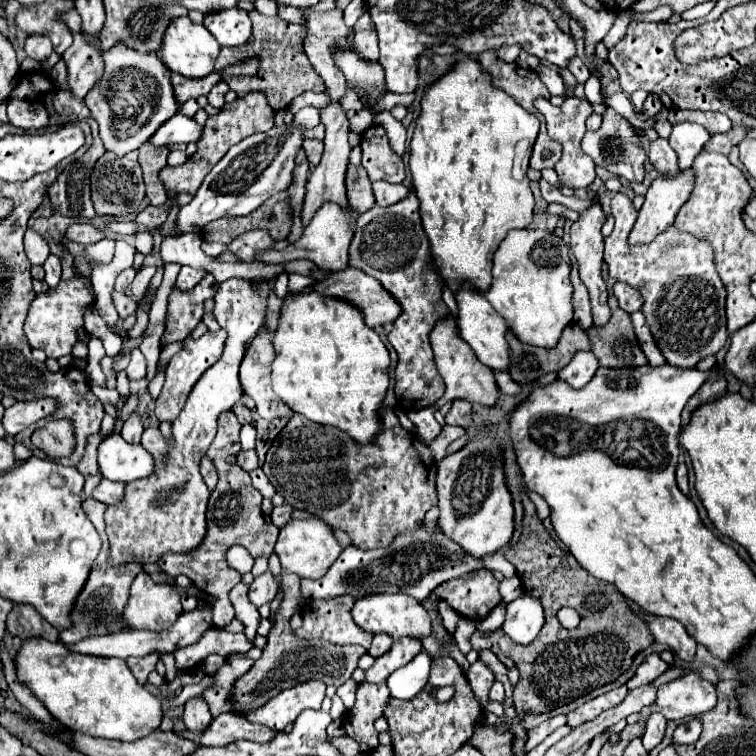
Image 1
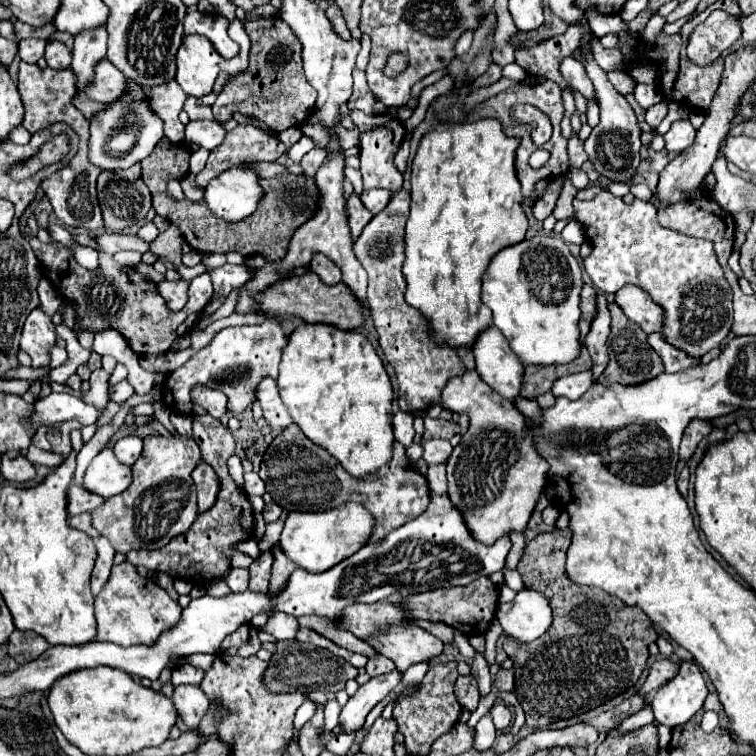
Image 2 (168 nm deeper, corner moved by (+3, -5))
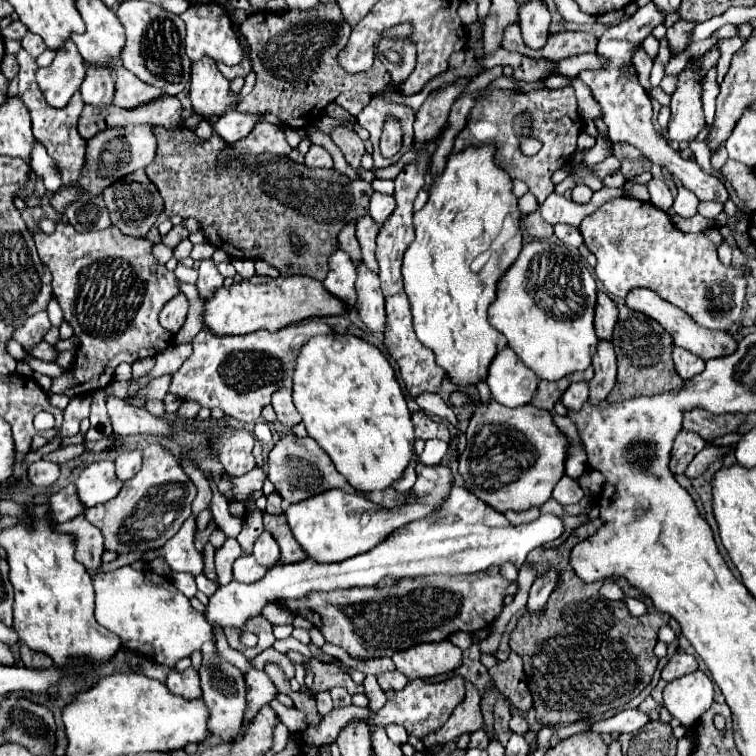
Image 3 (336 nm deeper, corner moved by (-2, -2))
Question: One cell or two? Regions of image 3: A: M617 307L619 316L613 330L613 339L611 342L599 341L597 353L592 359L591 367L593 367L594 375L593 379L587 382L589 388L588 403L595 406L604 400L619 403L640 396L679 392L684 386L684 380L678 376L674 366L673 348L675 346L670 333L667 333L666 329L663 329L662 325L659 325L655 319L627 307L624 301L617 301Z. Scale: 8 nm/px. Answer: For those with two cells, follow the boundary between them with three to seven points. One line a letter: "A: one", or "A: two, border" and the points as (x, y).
A: two, border (611, 341), (616, 357), (616, 379), (614, 386), (606, 397), (607, 399)

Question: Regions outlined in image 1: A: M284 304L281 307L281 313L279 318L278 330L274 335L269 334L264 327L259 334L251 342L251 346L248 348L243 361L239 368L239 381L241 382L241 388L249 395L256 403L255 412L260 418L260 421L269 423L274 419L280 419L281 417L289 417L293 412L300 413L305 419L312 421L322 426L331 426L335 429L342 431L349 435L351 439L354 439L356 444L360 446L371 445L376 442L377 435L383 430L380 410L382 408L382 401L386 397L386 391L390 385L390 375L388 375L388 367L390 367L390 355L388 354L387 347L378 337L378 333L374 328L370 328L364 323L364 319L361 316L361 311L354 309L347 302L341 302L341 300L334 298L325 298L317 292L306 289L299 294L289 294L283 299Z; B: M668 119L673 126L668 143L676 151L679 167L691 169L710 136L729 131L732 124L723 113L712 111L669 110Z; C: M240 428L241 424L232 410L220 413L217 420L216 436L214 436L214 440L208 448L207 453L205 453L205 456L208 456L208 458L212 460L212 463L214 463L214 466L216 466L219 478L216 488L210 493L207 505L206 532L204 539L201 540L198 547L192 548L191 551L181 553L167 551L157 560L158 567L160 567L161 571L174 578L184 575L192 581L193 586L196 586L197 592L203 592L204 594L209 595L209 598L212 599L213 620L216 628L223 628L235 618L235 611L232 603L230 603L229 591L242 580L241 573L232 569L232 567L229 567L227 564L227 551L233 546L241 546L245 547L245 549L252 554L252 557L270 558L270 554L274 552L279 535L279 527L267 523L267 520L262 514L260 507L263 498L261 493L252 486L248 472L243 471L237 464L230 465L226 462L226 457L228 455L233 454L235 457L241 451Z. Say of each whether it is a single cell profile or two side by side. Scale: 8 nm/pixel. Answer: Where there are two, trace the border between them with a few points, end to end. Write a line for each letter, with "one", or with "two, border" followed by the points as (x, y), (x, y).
A: two, border (272, 335), (274, 350), (270, 373), (272, 389), (292, 412)
B: two, border (672, 125), (680, 121), (697, 122), (711, 134)
C: one

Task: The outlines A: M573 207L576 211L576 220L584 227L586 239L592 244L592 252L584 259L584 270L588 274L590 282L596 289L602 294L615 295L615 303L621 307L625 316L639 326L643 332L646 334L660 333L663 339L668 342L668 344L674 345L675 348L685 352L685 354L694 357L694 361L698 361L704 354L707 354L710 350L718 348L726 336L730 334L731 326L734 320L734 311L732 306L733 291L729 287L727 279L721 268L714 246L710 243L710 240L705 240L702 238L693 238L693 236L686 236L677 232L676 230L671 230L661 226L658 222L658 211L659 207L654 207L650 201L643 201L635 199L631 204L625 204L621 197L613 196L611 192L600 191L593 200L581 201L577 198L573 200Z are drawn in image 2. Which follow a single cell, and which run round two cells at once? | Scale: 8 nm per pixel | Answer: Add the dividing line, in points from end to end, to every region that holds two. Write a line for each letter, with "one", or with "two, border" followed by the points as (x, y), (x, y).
A: two, border (614, 294), (625, 284), (638, 285), (663, 312), (663, 324), (660, 332)

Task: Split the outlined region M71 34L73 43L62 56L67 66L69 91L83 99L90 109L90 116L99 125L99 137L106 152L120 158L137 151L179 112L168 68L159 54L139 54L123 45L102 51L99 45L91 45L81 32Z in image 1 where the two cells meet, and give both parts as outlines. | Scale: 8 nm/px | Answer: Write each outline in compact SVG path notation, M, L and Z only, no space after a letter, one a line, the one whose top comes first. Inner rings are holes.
M71 32L73 43L63 53L67 66L69 91L80 99L96 87L103 78L105 64L103 51L99 45L91 45L81 32Z
M117 45L103 51L103 59L103 78L83 100L90 109L90 116L99 125L99 137L106 152L120 158L149 142L160 126L164 126L180 108L173 97L169 70L159 54L139 54L129 47Z

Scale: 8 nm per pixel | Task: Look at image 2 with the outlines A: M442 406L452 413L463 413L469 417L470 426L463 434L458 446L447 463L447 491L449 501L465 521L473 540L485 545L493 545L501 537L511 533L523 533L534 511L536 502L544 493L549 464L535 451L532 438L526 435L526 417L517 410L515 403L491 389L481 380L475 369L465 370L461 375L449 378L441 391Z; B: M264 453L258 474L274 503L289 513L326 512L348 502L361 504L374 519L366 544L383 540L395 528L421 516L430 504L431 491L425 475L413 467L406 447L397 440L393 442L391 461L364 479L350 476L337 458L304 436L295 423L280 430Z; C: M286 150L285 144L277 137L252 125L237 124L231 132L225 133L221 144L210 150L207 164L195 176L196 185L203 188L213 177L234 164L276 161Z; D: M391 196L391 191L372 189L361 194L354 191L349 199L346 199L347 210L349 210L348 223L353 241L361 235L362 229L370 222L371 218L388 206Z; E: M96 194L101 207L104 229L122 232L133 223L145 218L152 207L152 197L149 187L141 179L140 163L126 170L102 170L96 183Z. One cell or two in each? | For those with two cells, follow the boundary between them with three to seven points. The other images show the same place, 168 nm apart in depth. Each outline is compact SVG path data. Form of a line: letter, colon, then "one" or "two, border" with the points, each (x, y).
A: one
B: one
C: one
D: two, border (360, 194), (361, 203), (373, 215)
E: one

